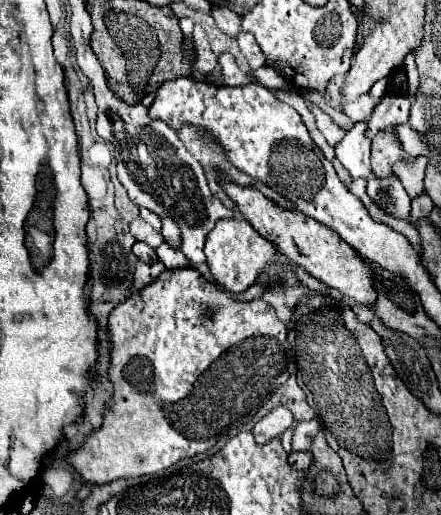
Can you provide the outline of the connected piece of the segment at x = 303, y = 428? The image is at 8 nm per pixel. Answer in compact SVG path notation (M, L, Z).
M313 418L309 422L299 422L295 428L293 428L293 452L305 452L309 450L311 446L311 438L319 432L319 420Z

